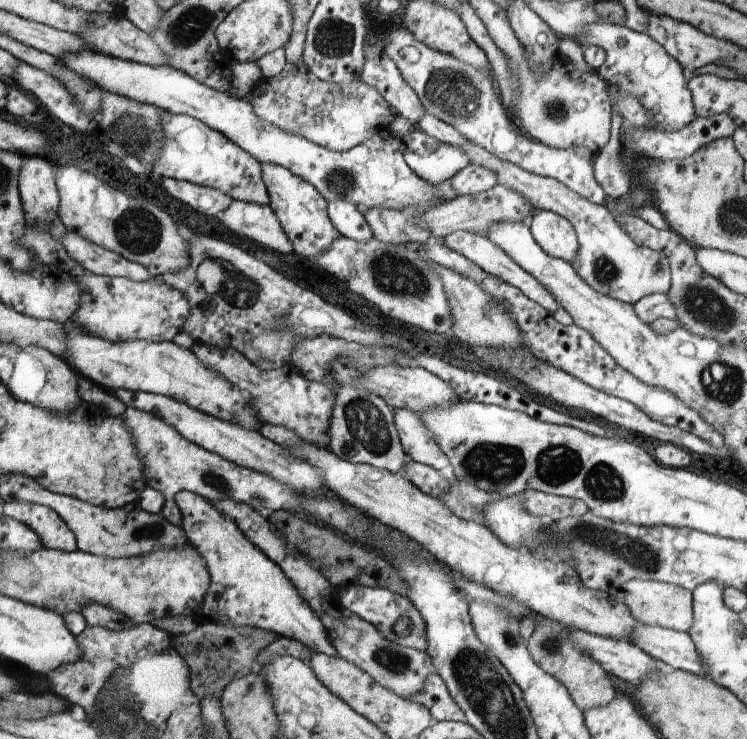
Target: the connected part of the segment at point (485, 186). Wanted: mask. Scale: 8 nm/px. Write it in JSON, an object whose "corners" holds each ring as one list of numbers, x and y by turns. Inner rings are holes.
{"corners":[[468,163,450,179,450,184,456,197,480,194,497,185,496,174,484,166]]}

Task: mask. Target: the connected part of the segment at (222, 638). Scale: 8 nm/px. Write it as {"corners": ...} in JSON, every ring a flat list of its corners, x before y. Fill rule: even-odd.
{"corners":[[198,619,197,627,188,633,172,636,172,644,188,663,191,672,191,688,197,696,214,696,221,700,224,688,236,680,248,676,250,668,258,653,268,648,269,644,278,639,275,632,245,626,242,628,226,628,216,622,203,622]]}

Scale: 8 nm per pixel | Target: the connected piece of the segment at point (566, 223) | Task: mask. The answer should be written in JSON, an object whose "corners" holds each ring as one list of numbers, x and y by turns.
{"corners":[[539,211,528,220,540,248,571,265,579,255,579,238,571,221,552,211]]}

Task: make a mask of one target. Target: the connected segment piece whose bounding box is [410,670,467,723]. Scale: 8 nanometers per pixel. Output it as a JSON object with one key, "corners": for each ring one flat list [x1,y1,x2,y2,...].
{"corners":[[438,671,432,672,426,678,426,684,420,692,410,696,411,702,416,702,428,708,434,721,460,721,466,723,466,713,456,704,447,684]]}

